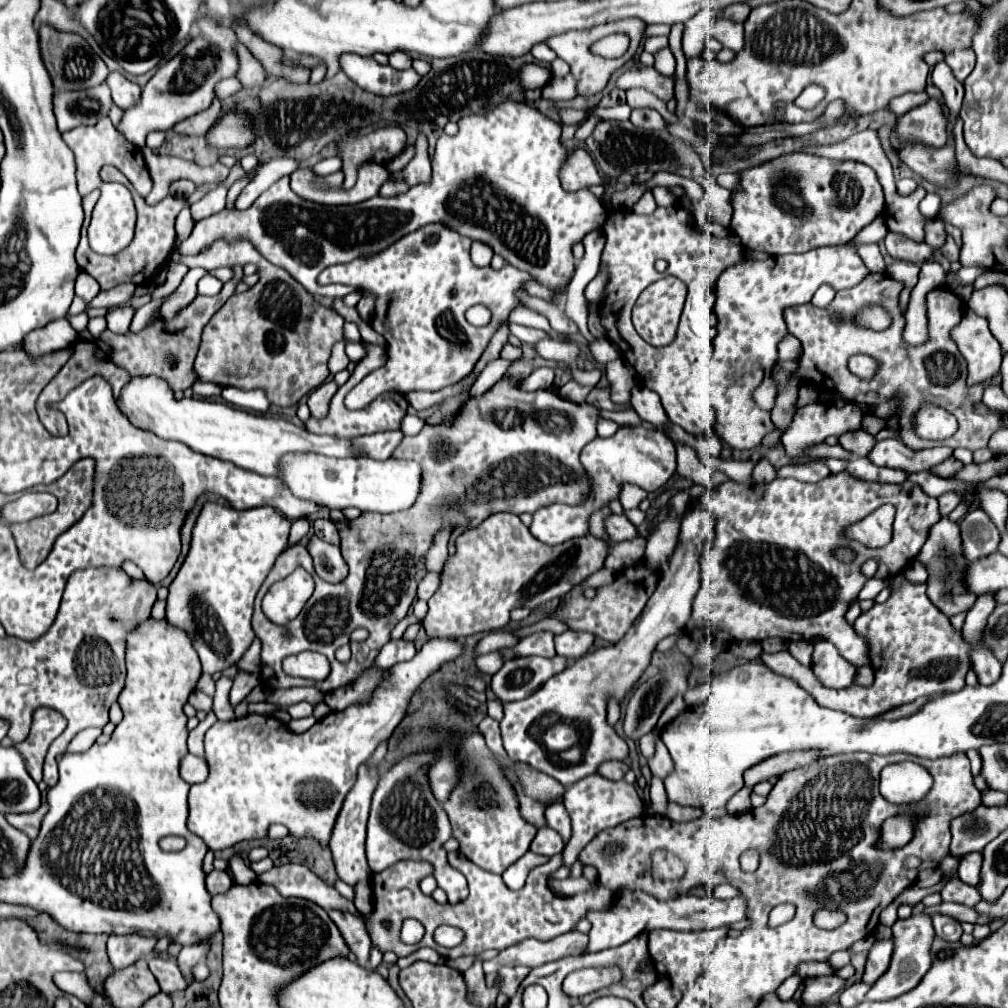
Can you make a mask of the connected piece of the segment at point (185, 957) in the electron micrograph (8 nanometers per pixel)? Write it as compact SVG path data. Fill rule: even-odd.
M205 939L195 943L195 945L185 945L181 949L181 953L177 957L177 963L179 963L179 969L189 983L191 983L191 967L197 965L199 961L203 961L207 951L209 951L209 941L205 941Z

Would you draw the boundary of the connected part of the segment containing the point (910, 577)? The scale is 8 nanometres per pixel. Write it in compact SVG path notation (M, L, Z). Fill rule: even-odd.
M913 561L904 575L907 581L911 581L911 583L924 583L928 577L926 568L918 561Z

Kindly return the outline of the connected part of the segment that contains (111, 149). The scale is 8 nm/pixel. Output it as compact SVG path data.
M103 117L101 121L97 121L95 125L81 125L81 127L75 127L67 133L63 133L63 139L65 143L69 143L71 151L75 153L77 157L77 185L79 185L79 193L81 197L89 195L93 189L99 187L99 171L103 165L113 165L117 167L135 187L135 191L141 195L141 197L147 197L151 187L153 187L153 181L149 177L149 171L147 171L147 165L145 165L145 159L143 159L143 153L139 147L135 147L133 143L125 141L125 137L115 129L115 125L111 123L109 117Z

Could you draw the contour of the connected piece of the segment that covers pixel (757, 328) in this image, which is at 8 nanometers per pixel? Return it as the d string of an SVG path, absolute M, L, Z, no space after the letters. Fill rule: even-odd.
M883 217L871 221L845 247L819 247L801 255L775 255L769 261L739 261L727 267L715 285L717 335L713 341L713 365L709 399L717 411L715 433L733 449L753 449L773 431L771 413L763 411L751 399L753 389L761 383L777 361L777 343L787 335L783 309L789 305L809 303L819 285L829 283L835 291L849 289L869 275L855 253L855 243L875 243L887 235Z

